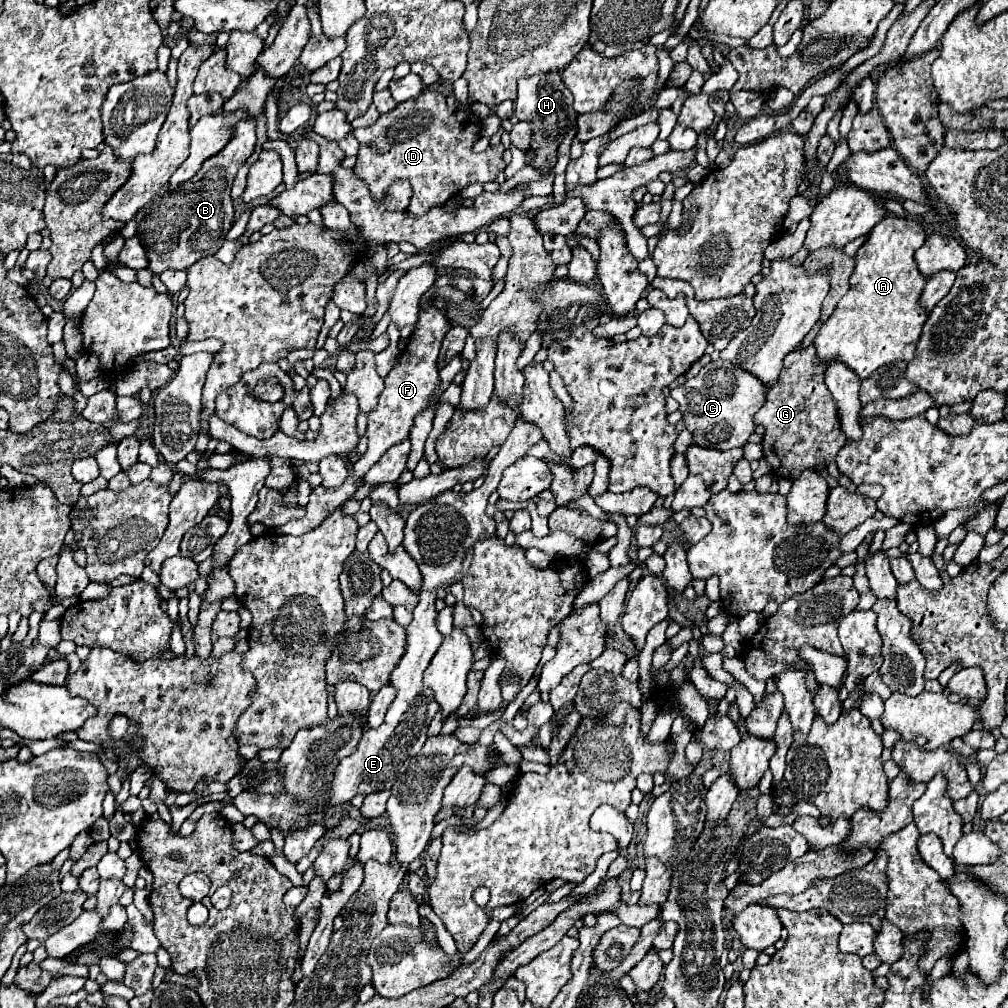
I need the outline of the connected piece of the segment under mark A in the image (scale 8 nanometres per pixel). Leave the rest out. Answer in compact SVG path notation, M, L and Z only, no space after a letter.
M887 215L879 225L867 235L867 241L859 247L855 255L855 271L851 275L851 287L841 297L833 315L821 325L813 345L817 351L817 359L825 365L835 361L845 363L851 371L855 371L861 379L867 379L881 365L895 361L911 361L915 353L915 345L919 341L923 323L927 319L927 311L917 305L917 299L925 287L925 277L919 273L915 263L915 251L925 243L925 227L915 217L897 217Z

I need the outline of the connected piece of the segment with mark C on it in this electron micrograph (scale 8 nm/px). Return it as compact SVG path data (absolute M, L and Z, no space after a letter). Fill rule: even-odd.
M719 359L705 365L697 377L687 379L683 385L673 389L671 397L679 401L679 411L683 413L681 421L693 435L695 445L727 451L743 447L753 433L753 415L765 403L765 387L757 377L749 375L741 367L731 367L731 363Z

